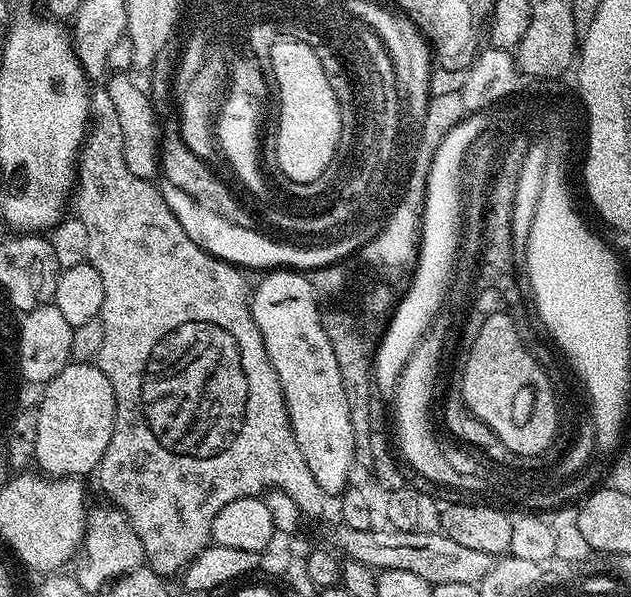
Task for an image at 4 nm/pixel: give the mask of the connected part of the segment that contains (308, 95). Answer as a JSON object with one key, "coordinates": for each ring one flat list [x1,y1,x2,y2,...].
{"coordinates":[[278,39,272,46,271,62,279,100,283,104,275,133,277,162,283,160,280,170,291,172,294,180,312,180,319,176,323,164,329,163,331,148,335,148,341,124,337,97,317,56,305,42]]}

